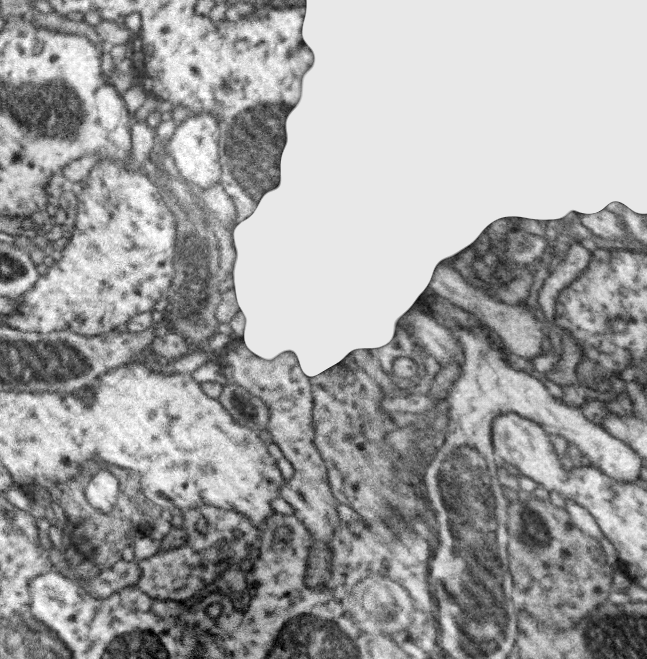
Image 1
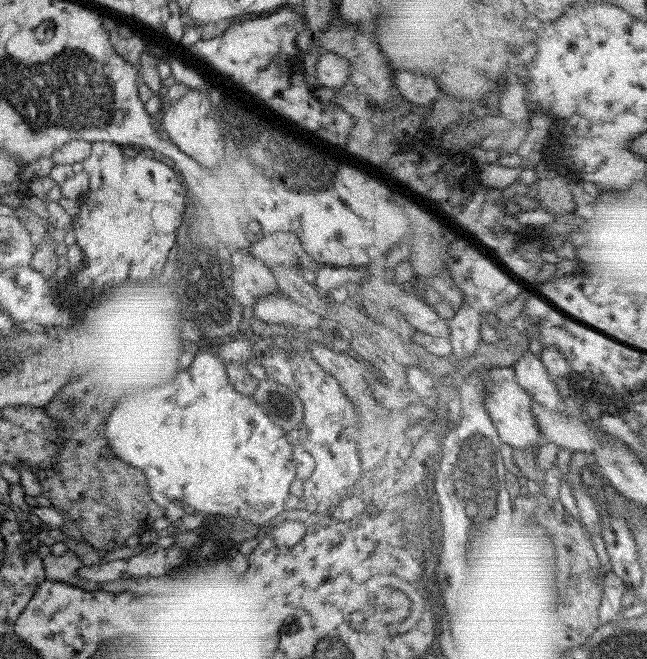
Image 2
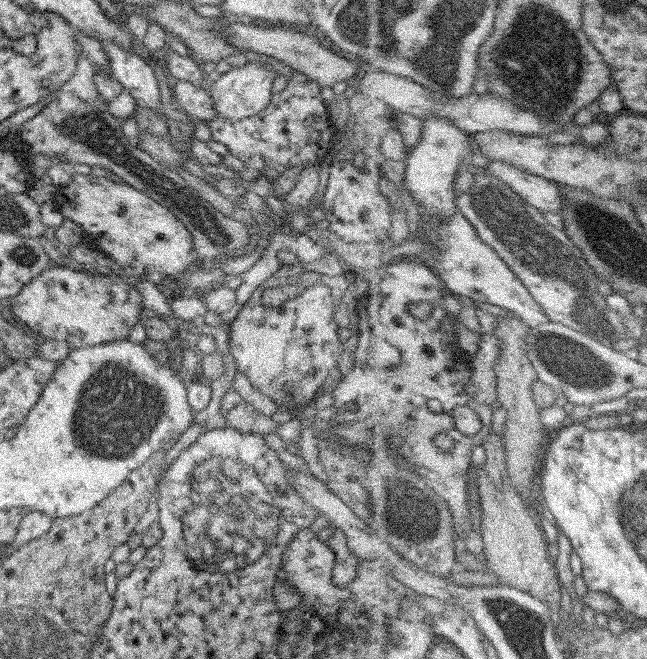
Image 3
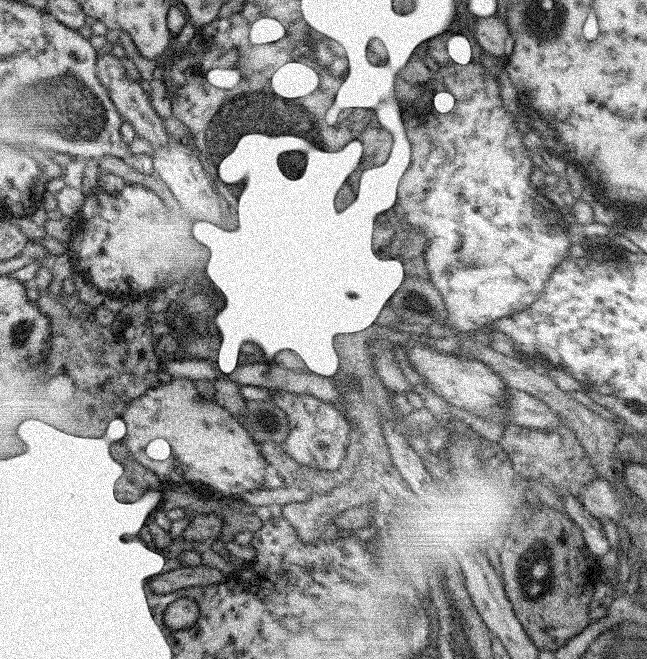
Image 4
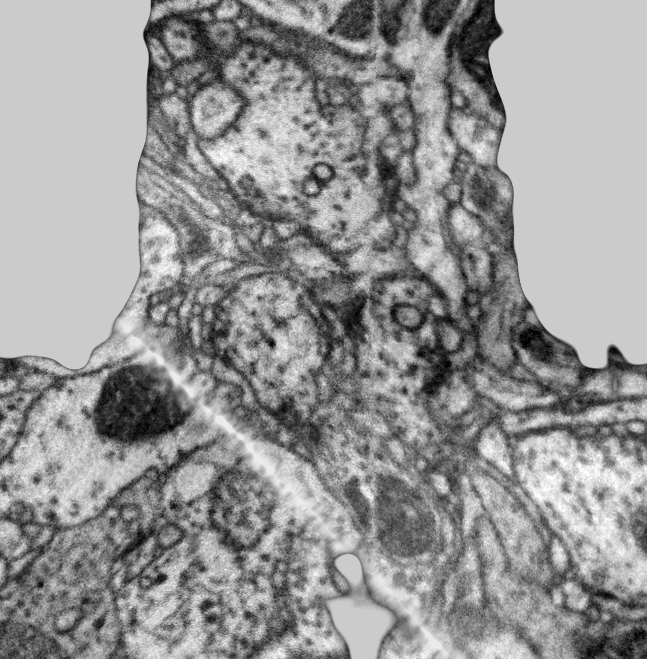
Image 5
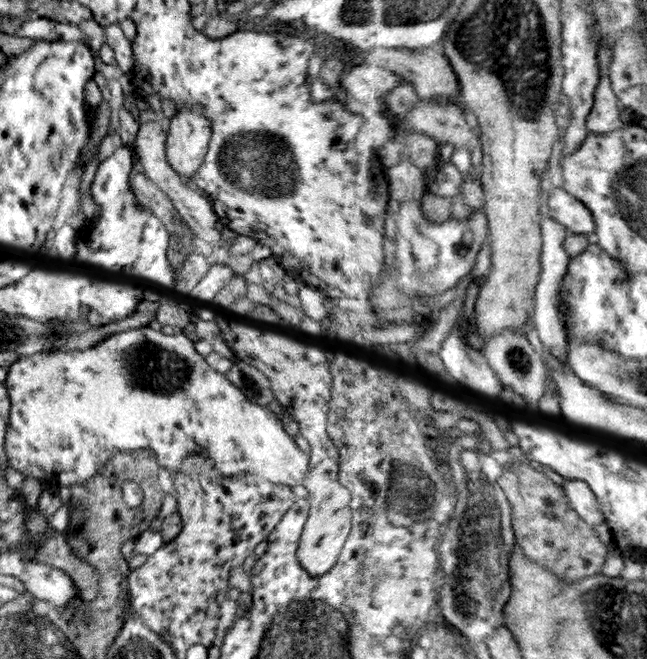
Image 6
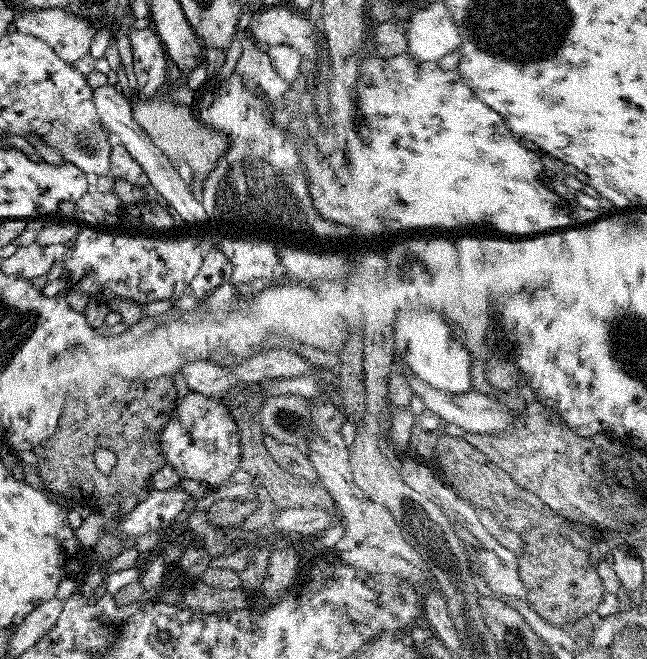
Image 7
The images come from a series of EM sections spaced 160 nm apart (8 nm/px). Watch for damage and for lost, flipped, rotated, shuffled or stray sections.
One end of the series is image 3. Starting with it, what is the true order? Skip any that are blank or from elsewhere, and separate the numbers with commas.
3, 5, 6, 1, 2, 4, 7

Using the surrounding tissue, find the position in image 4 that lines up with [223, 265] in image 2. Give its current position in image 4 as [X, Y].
[211, 295]

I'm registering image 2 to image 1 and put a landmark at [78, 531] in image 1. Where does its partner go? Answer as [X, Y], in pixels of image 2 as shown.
[73, 533]

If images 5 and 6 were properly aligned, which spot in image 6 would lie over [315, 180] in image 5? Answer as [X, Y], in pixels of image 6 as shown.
[301, 188]

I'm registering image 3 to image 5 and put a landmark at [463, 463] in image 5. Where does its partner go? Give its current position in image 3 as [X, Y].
[476, 458]

